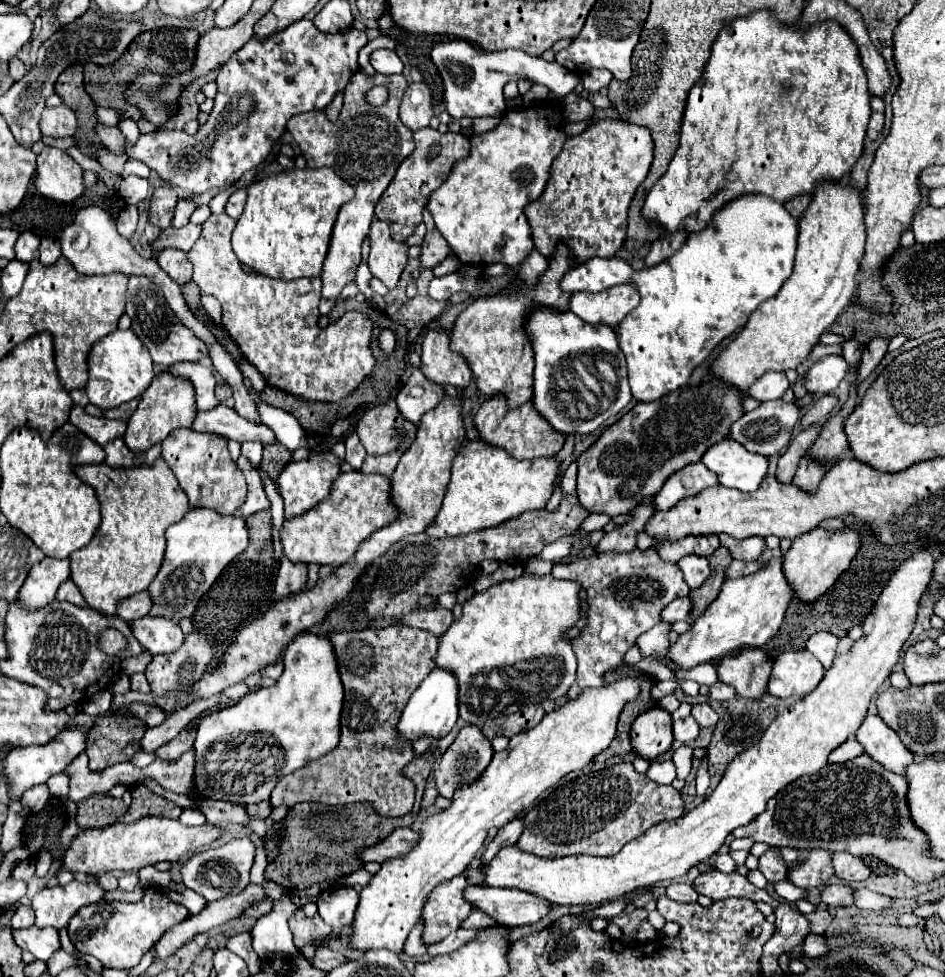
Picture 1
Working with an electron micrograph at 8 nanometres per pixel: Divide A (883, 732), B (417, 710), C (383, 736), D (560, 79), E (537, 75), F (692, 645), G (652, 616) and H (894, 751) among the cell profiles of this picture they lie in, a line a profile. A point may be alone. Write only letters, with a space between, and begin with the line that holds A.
A H
B
C
D E
F
G

